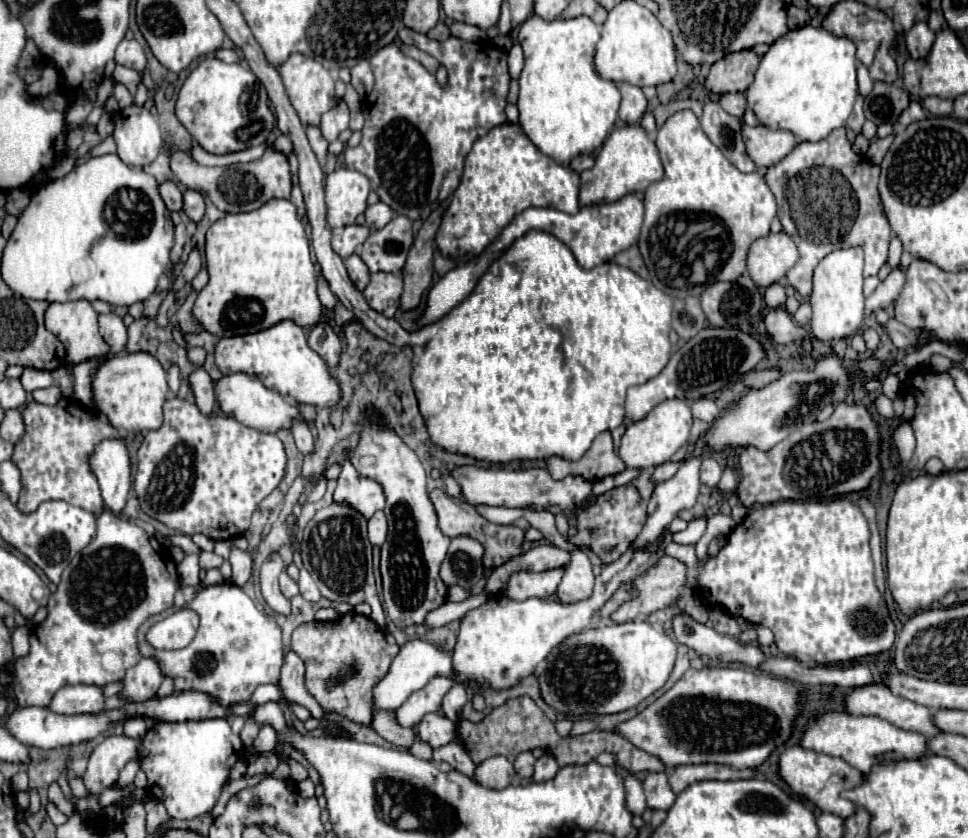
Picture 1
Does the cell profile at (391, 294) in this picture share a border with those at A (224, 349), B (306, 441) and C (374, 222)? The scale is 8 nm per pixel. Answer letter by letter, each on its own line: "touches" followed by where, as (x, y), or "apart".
A: apart
B: apart
C: apart

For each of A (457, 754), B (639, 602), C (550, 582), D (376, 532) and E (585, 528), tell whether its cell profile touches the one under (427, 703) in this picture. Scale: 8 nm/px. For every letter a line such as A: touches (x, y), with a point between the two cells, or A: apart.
A: apart
B: touches (638, 574)
C: touches (522, 599)
D: apart
E: touches (619, 557)

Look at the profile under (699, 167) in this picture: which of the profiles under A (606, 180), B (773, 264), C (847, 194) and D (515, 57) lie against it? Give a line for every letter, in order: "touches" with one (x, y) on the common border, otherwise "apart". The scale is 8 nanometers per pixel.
A: touches (661, 164)
B: touches (748, 250)
C: touches (771, 192)
D: apart

